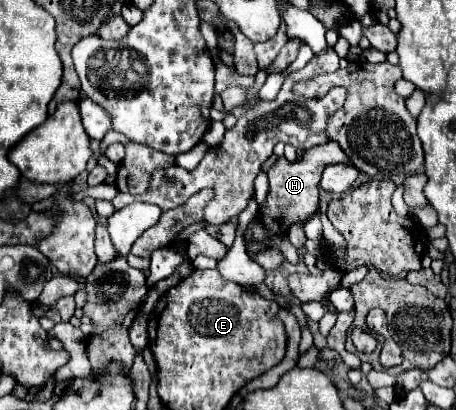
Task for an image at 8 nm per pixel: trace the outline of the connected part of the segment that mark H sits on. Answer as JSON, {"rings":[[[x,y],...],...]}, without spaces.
{"rings":[[[329,142],[323,146],[315,146],[305,150],[303,158],[289,162],[287,158],[277,158],[277,162],[267,170],[269,176],[269,194],[265,202],[259,206],[259,222],[267,230],[271,238],[283,238],[287,236],[289,228],[293,224],[305,224],[309,216],[317,210],[319,204],[319,180],[321,170],[335,162],[351,162],[347,160],[347,154],[339,148],[337,142]]]}

